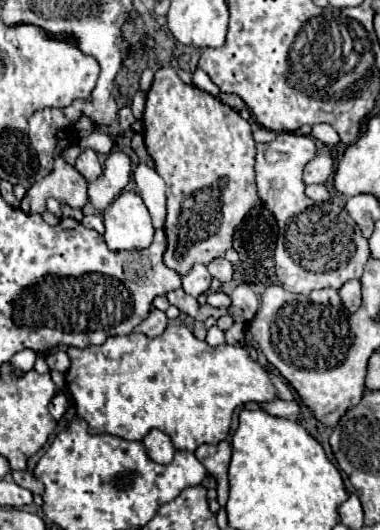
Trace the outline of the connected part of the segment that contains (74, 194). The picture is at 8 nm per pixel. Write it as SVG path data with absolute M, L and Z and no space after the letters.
M58 157L54 163L54 171L36 181L26 191L24 199L20 201L20 209L26 213L44 213L48 197L54 197L60 203L70 205L72 209L82 209L88 201L86 189L86 179L62 157Z

